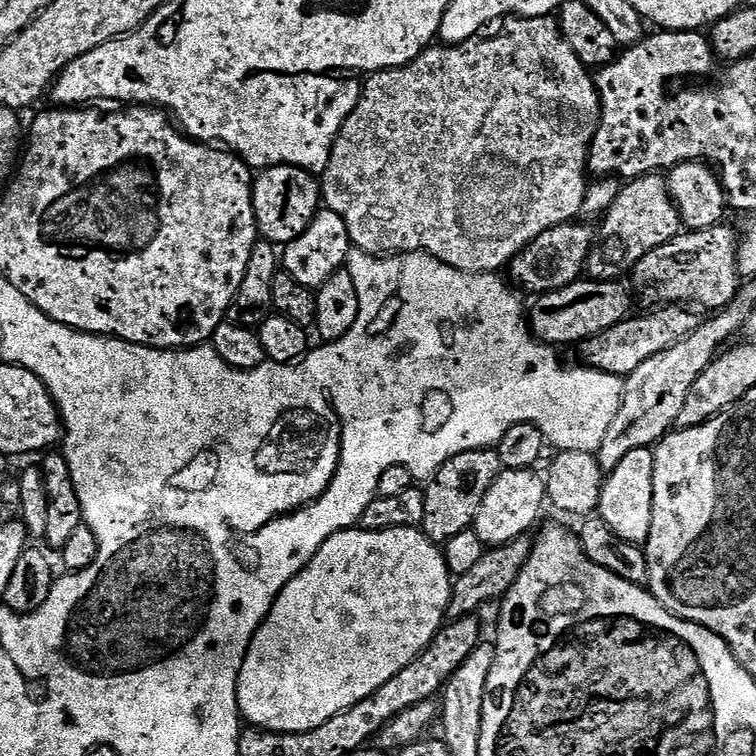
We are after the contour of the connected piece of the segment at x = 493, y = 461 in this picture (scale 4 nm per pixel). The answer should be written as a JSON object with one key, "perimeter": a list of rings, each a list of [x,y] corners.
{"perimeter":[[[479,448],[450,458],[433,474],[424,488],[426,518],[422,525],[422,530],[433,544],[444,546],[456,535],[475,525],[478,506],[482,506],[482,498],[486,498],[486,490],[494,486],[501,471],[499,451],[492,448]]]}

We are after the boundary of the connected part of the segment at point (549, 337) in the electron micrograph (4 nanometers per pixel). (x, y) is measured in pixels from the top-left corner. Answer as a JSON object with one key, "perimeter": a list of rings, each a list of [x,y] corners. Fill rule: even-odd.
{"perimeter":[[[581,278],[562,290],[543,293],[537,299],[540,301],[530,308],[532,335],[549,346],[579,346],[594,338],[594,334],[602,334],[602,330],[618,326],[618,322],[627,320],[633,311],[632,296],[622,285],[623,283],[610,280]]]}

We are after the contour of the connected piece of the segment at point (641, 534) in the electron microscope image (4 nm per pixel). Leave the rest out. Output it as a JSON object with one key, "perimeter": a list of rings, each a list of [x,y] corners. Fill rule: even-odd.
{"perimeter":[[[652,448],[630,450],[630,454],[626,454],[626,458],[622,458],[622,462],[618,462],[618,466],[614,466],[614,470],[607,473],[601,490],[598,516],[606,522],[606,526],[610,526],[610,530],[614,530],[614,534],[618,534],[618,538],[631,544],[647,545],[650,528],[654,522],[654,451]]]}

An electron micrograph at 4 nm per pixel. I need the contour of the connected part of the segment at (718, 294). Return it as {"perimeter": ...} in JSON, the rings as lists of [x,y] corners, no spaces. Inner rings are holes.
{"perimeter":[[[724,227],[681,231],[679,236],[650,250],[650,254],[640,259],[635,266],[634,277],[668,306],[701,304],[704,308],[712,308],[710,310],[726,307],[742,280],[736,268],[737,233]]]}

